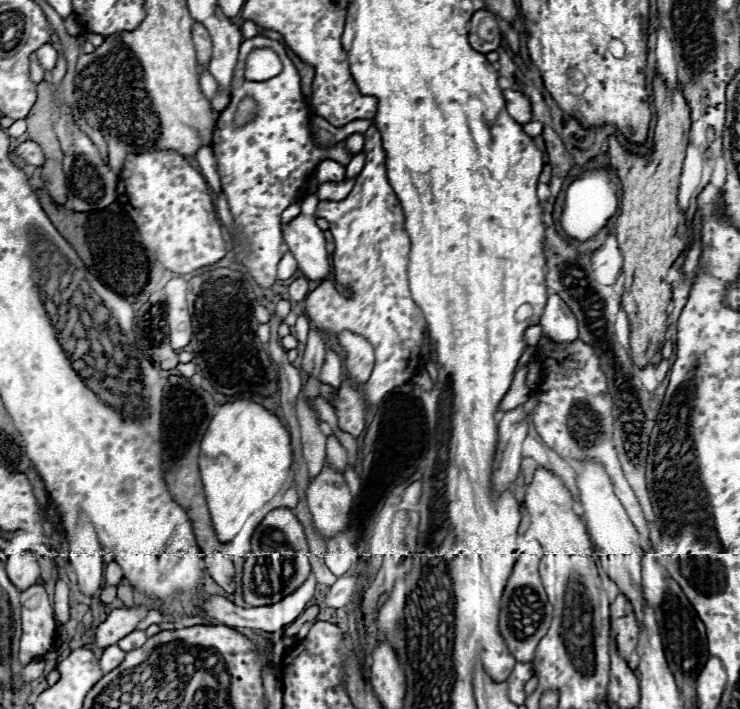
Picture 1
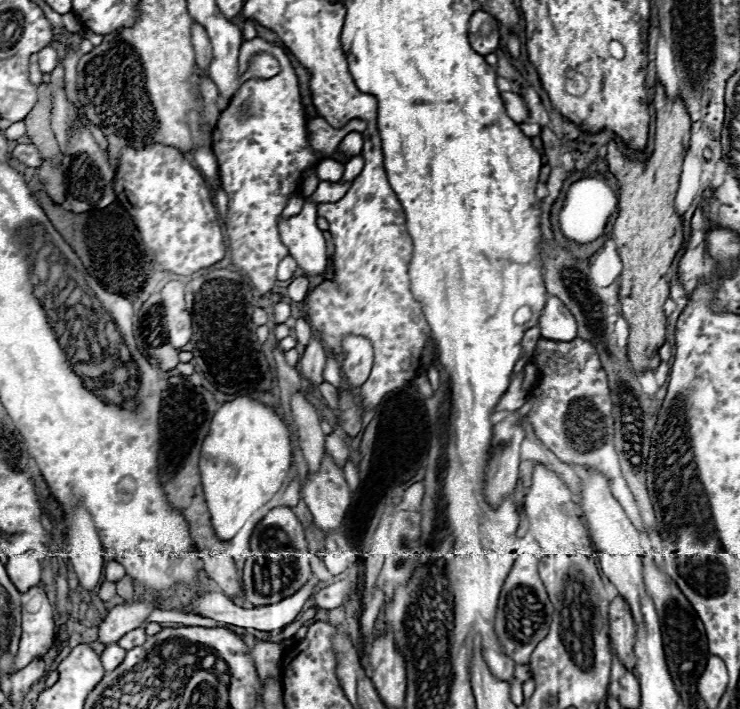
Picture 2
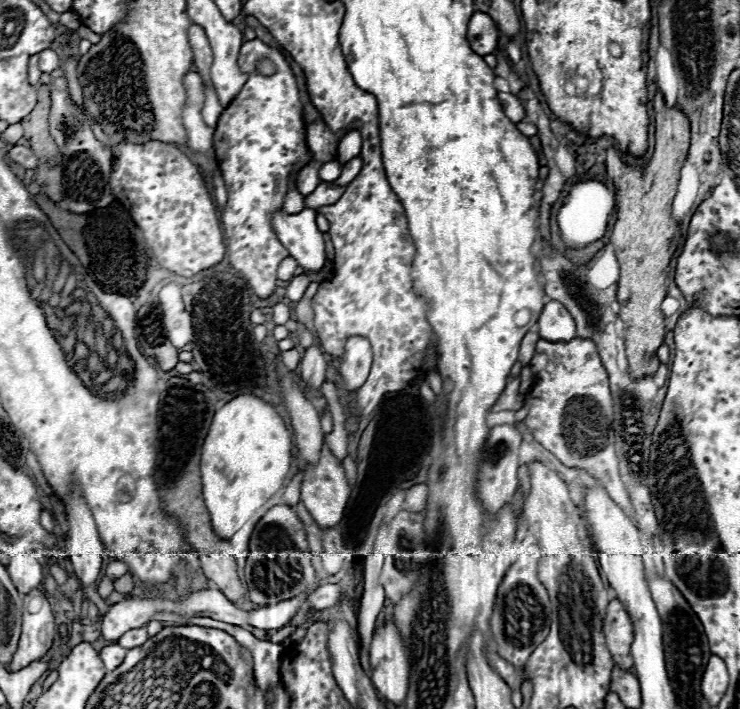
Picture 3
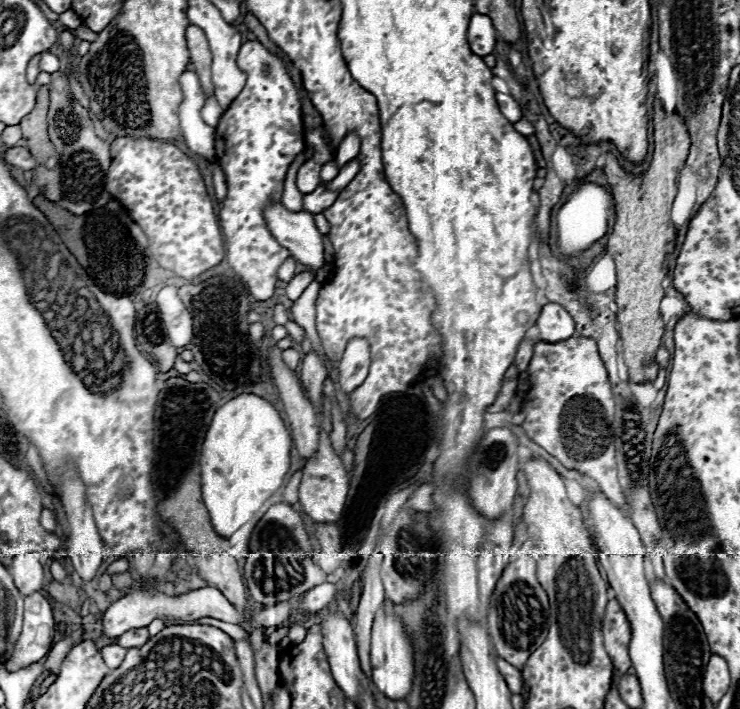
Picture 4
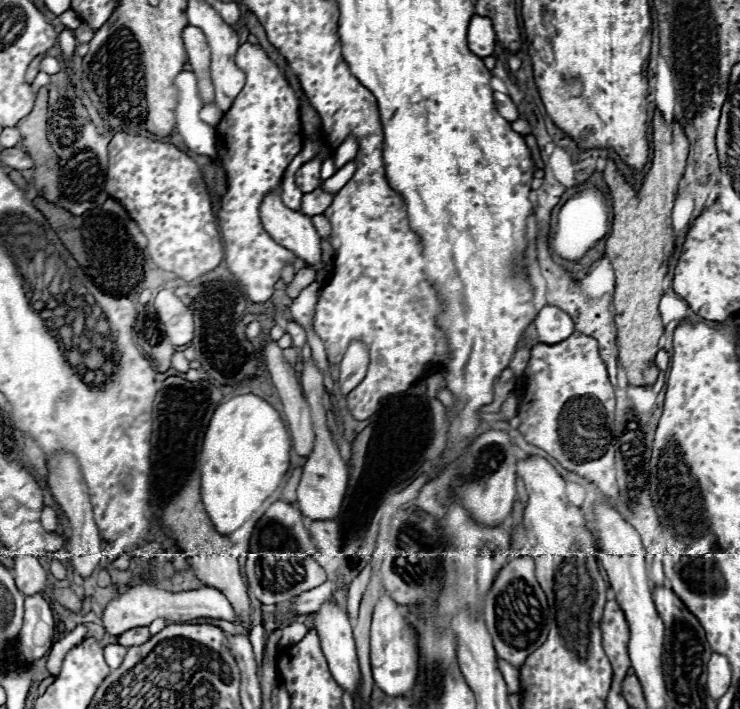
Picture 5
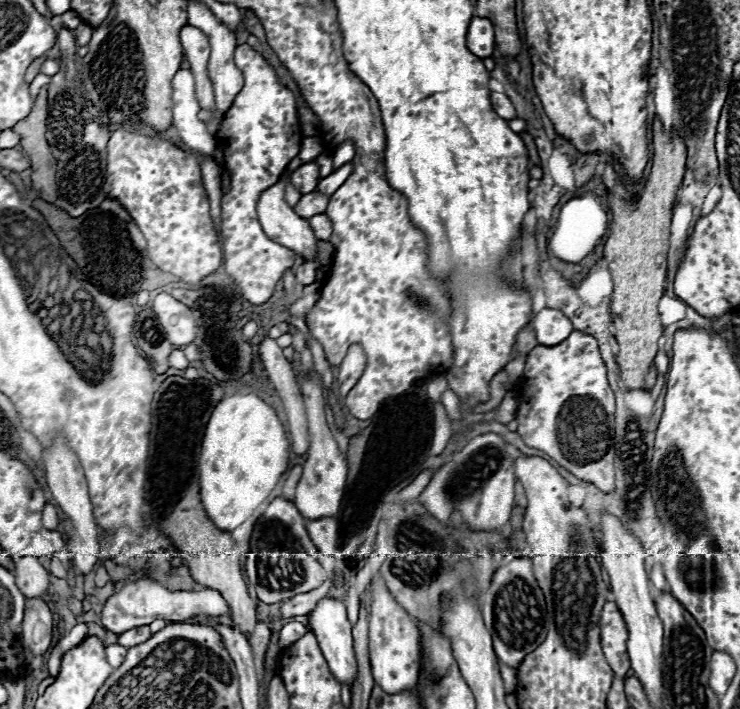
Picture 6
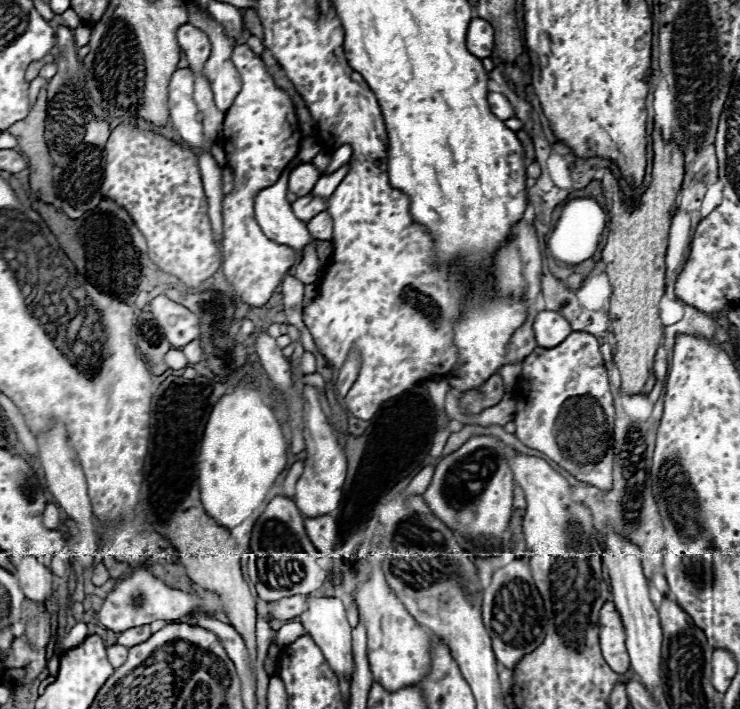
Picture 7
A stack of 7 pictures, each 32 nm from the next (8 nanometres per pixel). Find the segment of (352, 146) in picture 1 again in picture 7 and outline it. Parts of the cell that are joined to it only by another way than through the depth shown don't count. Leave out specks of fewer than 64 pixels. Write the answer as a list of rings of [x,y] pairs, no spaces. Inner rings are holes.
[[[344,144],[344,146],[336,148],[336,150],[332,152],[332,156],[330,156],[330,162],[328,162],[328,168],[326,168],[326,172],[334,172],[334,170],[338,170],[340,166],[348,164],[350,156],[352,156],[352,148],[350,148],[348,144]]]

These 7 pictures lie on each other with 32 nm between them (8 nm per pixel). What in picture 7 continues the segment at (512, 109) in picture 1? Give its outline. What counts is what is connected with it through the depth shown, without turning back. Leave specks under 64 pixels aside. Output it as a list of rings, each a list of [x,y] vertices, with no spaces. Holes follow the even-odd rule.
[[[490,92],[488,94],[488,104],[490,104],[490,110],[496,114],[496,118],[500,118],[500,120],[508,120],[508,118],[514,116],[514,110],[512,110],[510,102],[500,92]]]

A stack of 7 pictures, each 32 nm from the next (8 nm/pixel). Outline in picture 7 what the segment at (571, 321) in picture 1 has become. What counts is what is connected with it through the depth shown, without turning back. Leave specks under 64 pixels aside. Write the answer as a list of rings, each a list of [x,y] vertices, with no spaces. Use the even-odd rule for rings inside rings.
[[[542,310],[536,316],[532,330],[540,348],[558,346],[572,332],[568,320],[562,318],[558,312],[550,312],[550,310]]]

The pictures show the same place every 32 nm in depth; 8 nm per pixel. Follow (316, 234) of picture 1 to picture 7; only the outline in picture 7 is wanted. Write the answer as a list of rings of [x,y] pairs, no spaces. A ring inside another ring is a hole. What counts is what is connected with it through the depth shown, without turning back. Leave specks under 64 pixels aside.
[[[290,168],[282,172],[280,180],[274,186],[264,188],[256,194],[254,214],[262,232],[268,238],[272,238],[278,244],[290,246],[294,250],[302,250],[312,240],[312,236],[306,224],[294,216],[290,202],[286,200],[288,174],[290,174]]]

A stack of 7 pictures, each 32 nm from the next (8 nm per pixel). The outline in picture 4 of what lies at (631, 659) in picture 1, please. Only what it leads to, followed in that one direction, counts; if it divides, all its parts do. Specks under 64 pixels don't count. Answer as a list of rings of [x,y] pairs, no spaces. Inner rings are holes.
[[[610,600],[606,606],[606,614],[602,620],[602,632],[604,632],[604,648],[620,678],[632,666],[630,656],[628,656],[628,642],[632,634],[630,634],[630,622],[616,600]]]

